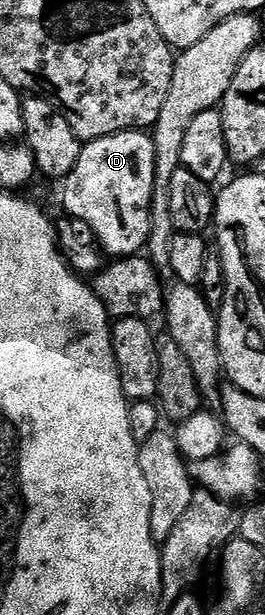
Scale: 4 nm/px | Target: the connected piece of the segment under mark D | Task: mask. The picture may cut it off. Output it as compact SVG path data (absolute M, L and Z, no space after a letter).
M147 131L119 132L89 140L81 147L74 170L62 182L64 208L68 216L78 218L94 230L101 248L112 258L134 256L145 251L150 238L152 221L152 195L156 189L156 151Z

